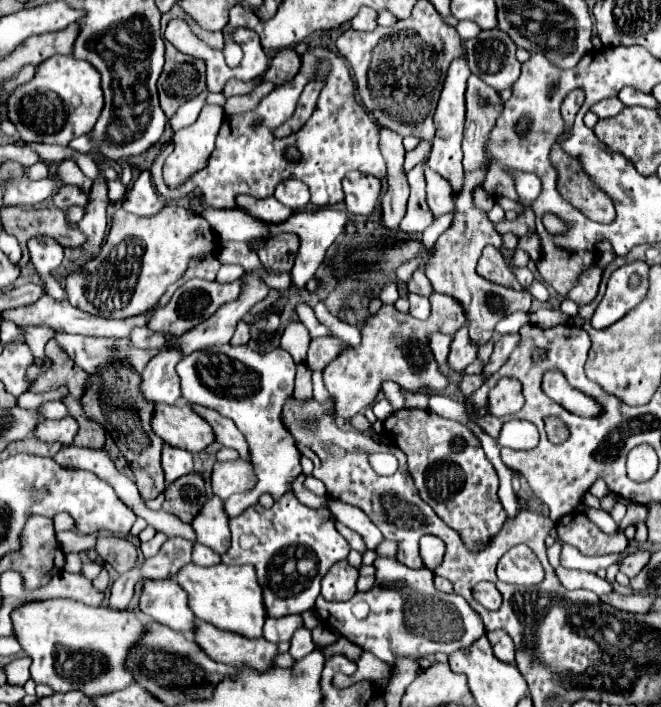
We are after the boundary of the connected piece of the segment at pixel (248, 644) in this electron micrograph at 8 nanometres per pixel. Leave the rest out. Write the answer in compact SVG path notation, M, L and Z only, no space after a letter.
M198 622L194 630L194 642L204 648L212 660L230 664L234 668L248 666L254 670L268 670L278 654L276 644L264 638L246 638L236 632L218 630L208 622Z

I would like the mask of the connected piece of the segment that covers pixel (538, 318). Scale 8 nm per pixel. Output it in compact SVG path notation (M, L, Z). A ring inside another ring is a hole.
M541 308L530 313L530 322L542 328L551 328L557 325L568 324L570 317L560 310Z

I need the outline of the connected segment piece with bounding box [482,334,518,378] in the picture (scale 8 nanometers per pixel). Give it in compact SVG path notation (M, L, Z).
M504 334L504 336L498 336L498 340L496 340L496 346L494 346L494 352L492 352L492 356L490 356L490 362L484 366L484 374L486 374L486 378L490 376L490 374L494 374L502 364L504 364L504 360L508 358L508 354L512 352L512 348L516 348L516 344L518 344L518 334Z

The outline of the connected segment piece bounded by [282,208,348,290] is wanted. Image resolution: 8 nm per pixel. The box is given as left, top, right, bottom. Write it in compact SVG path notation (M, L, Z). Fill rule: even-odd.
M318 208L318 210L300 210L296 212L288 222L282 224L282 232L292 232L298 236L300 240L300 248L292 266L292 286L296 290L304 288L306 282L314 276L314 272L318 270L318 266L324 262L324 254L326 250L334 244L334 240L344 232L344 224L346 224L346 214L338 212L338 210L330 210L330 208Z

